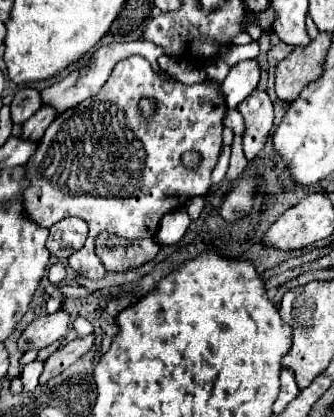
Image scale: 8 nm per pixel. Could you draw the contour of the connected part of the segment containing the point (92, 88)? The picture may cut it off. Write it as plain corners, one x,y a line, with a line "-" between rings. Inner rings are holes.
141,40
113,42
109,43
109,45
99,47
99,49
91,55
91,59
89,59
87,63
83,63
83,67
79,67
77,71
73,71
71,75
67,75
63,81
59,81
59,83
55,83
55,85
43,89
43,91
41,91
41,103
43,103
43,105
51,105
57,115
59,115
59,113
65,113
67,109
71,109
71,107
83,103
85,99
93,97
95,93
99,93
101,85
103,85
103,83
107,81
107,77
111,75
111,69
115,67
115,63
121,61
121,59
127,59
129,55
143,55
147,61
150,61
151,66
158,75
163,75
163,77
167,77
167,79
173,79
159,68
157,59
163,55
163,51
161,51
157,45
151,45
149,41

